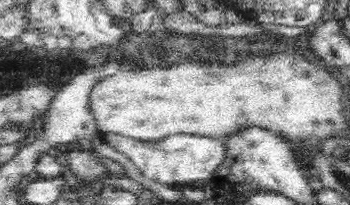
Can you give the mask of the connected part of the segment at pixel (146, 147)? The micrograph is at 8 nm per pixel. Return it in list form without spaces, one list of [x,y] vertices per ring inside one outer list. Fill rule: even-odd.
[[[104,132],[101,138],[105,140],[105,144],[129,158],[144,177],[172,187],[213,179],[217,168],[225,162],[227,157],[224,141],[201,136],[175,134],[157,141],[141,141]]]

